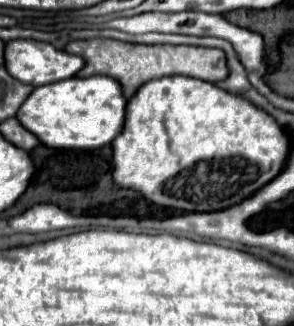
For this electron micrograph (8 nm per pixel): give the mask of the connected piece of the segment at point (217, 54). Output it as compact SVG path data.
M86 39L86 41L70 41L66 51L72 55L80 55L86 61L86 67L78 73L80 77L90 75L108 75L120 81L124 95L130 99L136 91L158 77L166 75L188 75L198 77L204 81L224 81L228 77L226 53L222 49L208 49L208 47L190 47L190 45L132 45L114 39Z

